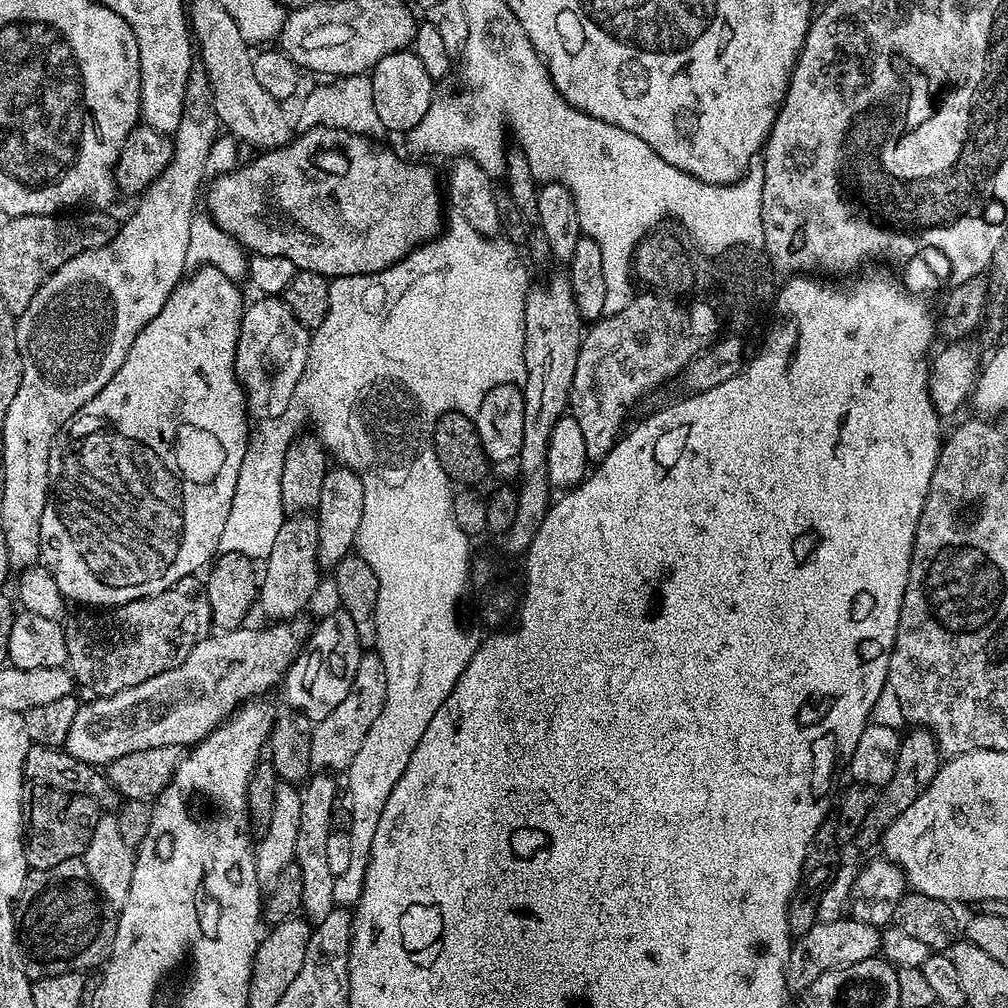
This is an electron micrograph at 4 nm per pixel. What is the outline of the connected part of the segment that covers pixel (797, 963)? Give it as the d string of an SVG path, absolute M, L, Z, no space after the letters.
M851 918L838 921L819 921L813 928L795 937L790 958L788 959L788 987L792 990L803 990L814 982L814 978L827 975L835 968L844 968L847 964L862 962L877 955L880 950L880 932L877 925L858 922Z

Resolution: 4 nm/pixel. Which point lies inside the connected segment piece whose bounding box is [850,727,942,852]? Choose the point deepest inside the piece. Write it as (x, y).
(919, 759)

